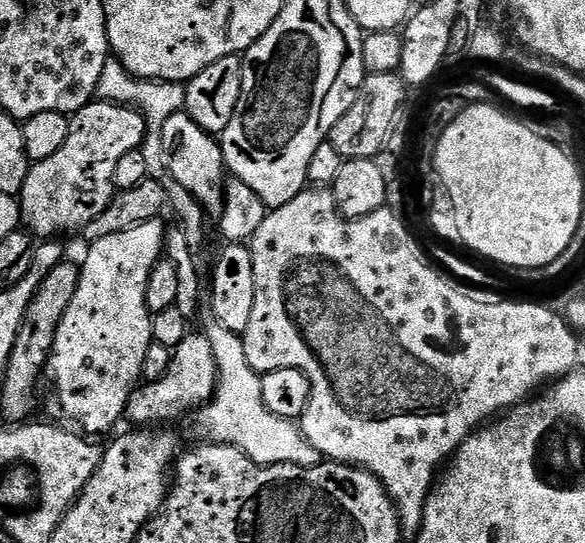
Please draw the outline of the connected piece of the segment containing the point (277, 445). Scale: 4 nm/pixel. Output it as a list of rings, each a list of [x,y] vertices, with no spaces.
[[[208,318],[205,334],[212,343],[216,358],[218,383],[210,402],[195,416],[195,431],[200,440],[209,443],[229,443],[241,449],[259,467],[269,465],[301,465],[315,467],[321,462],[319,450],[303,435],[302,426],[294,419],[277,417],[269,413],[261,395],[260,372],[252,369],[245,361],[245,345],[242,334],[233,329],[225,329],[221,321]]]

